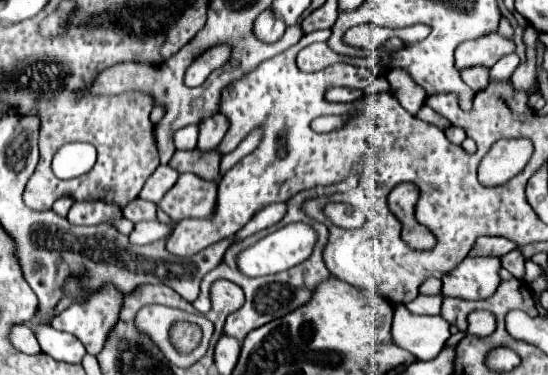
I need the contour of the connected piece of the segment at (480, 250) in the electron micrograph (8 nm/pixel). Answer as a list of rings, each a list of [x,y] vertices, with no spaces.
[[[478,237],[474,247],[470,249],[468,257],[504,257],[510,253],[514,245],[502,237]]]

